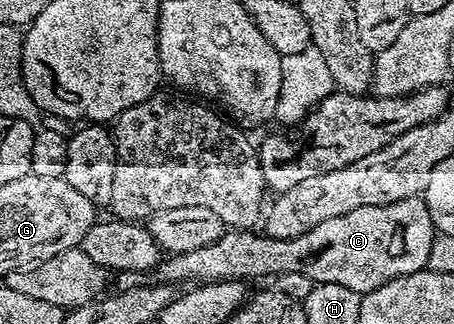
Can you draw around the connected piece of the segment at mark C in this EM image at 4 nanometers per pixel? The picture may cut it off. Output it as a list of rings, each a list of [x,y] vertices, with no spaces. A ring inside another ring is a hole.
[[[421,196],[400,199],[396,203],[377,205],[376,207],[360,207],[356,211],[348,211],[348,215],[336,215],[336,219],[327,219],[326,222],[320,223],[308,231],[304,231],[304,235],[296,235],[287,241],[281,241],[275,237],[267,237],[265,235],[259,235],[259,237],[257,237],[256,234],[257,232],[254,231],[227,231],[216,243],[210,243],[208,247],[200,247],[197,251],[184,251],[183,253],[169,254],[165,259],[159,261],[157,269],[153,270],[153,280],[163,285],[173,286],[177,286],[179,284],[178,281],[192,281],[188,283],[209,283],[212,281],[245,282],[247,280],[246,277],[270,277],[270,279],[277,279],[284,271],[297,271],[300,275],[308,275],[308,279],[312,279],[317,284],[340,284],[341,287],[348,287],[351,288],[352,291],[365,295],[372,291],[376,291],[380,287],[384,287],[384,283],[388,283],[392,279],[419,273],[421,269],[427,268],[430,263],[430,256],[432,255],[432,245],[436,238],[436,230],[432,221],[432,215],[428,211],[426,202]]]

